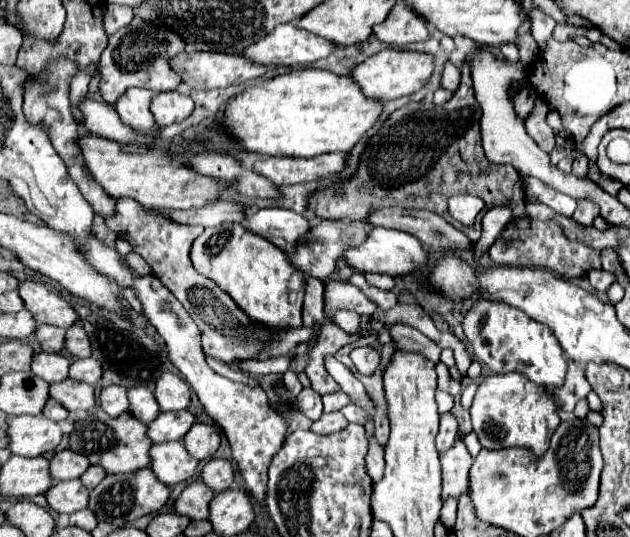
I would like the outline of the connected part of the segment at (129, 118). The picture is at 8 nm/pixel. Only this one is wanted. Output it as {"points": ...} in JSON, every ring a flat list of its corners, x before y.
{"points":[[129,89,125,91,119,101,115,103,115,111,119,113,121,121,139,131,139,133,147,133,155,127,155,119,151,117,151,101,153,101,155,93,151,93,149,89]]}

